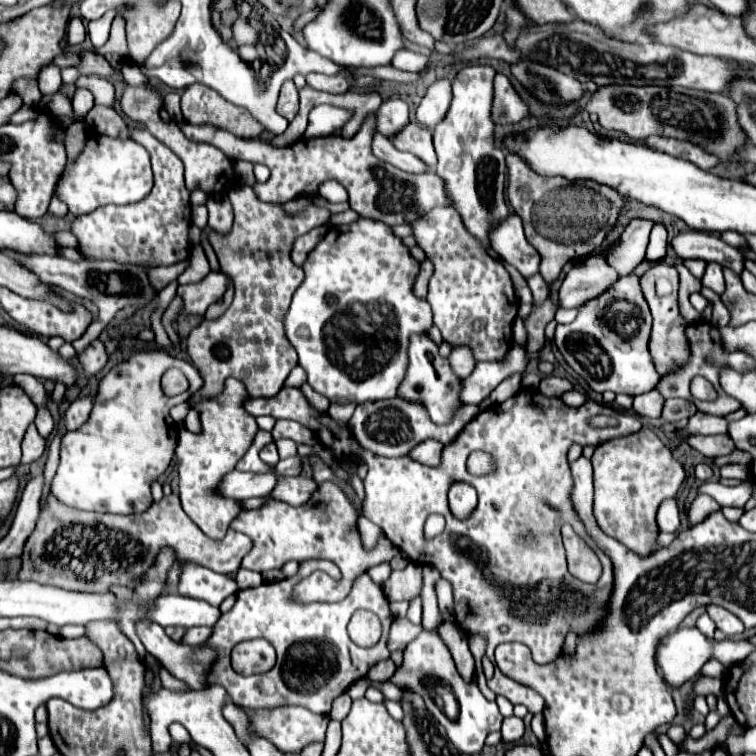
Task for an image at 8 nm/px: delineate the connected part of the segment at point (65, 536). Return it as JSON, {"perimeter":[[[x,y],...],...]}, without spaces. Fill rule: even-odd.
{"perimeter":[[[49,496],[47,510],[41,512],[37,528],[25,544],[21,578],[77,592],[107,592],[111,584],[135,588],[135,582],[149,570],[161,546],[171,546],[177,552],[177,562],[169,572],[169,586],[177,586],[181,560],[207,566],[221,574],[239,570],[243,556],[251,550],[251,540],[245,534],[229,528],[227,536],[215,542],[183,510],[171,508],[173,504],[169,500],[161,500],[153,502],[143,514],[115,516],[73,510]]]}

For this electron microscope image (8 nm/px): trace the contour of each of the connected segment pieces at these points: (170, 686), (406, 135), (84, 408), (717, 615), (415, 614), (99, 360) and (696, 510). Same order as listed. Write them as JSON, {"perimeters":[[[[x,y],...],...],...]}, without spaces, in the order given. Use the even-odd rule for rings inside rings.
{"perimeters":[[[[159,672],[159,678],[161,678],[161,682],[163,682],[163,686],[167,688],[167,690],[189,690],[189,686],[185,686],[181,680],[177,680],[177,678],[173,678],[169,672]]],[[[409,122],[405,126],[405,130],[401,130],[401,134],[395,134],[395,138],[391,142],[393,142],[393,146],[397,146],[397,150],[405,150],[405,152],[411,152],[417,158],[421,158],[429,168],[433,168],[437,164],[431,130],[427,130],[423,126]]],[[[85,394],[85,396],[79,396],[77,400],[73,400],[73,404],[69,406],[69,410],[65,414],[67,430],[77,430],[81,424],[85,424],[91,408],[93,408],[93,396],[91,394]]],[[[707,606],[707,614],[717,624],[717,628],[723,630],[725,636],[729,636],[729,638],[733,634],[743,634],[743,630],[745,630],[743,624],[741,624],[741,620],[735,614],[731,614],[729,610],[721,608],[721,606]]],[[[419,596],[409,602],[407,618],[409,618],[413,624],[421,624],[421,598],[419,598]]],[[[97,338],[91,344],[87,344],[87,348],[83,352],[77,354],[79,364],[83,368],[83,372],[87,376],[97,374],[105,364],[107,364],[107,352],[105,352],[105,344]]],[[[697,496],[693,500],[693,504],[691,504],[691,508],[687,510],[687,520],[693,526],[693,524],[703,522],[705,518],[709,518],[709,514],[719,512],[719,510],[721,510],[721,506],[713,498],[709,498],[709,496]]]]}

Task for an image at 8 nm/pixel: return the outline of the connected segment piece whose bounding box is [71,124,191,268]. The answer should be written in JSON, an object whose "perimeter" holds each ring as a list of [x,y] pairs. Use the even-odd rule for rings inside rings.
{"perimeter":[[[129,124],[129,136],[131,140],[139,142],[141,146],[145,146],[145,150],[151,154],[151,166],[153,166],[153,174],[155,174],[155,186],[153,190],[145,196],[145,200],[137,202],[137,204],[127,204],[127,206],[101,206],[97,210],[93,210],[91,214],[83,214],[77,216],[71,224],[71,232],[75,234],[79,246],[77,252],[85,258],[85,260],[115,260],[115,262],[133,262],[135,266],[145,266],[145,268],[155,268],[155,266],[163,266],[163,264],[177,264],[187,260],[191,244],[189,244],[189,226],[191,226],[191,202],[189,202],[189,190],[183,182],[183,162],[157,138],[153,138],[149,134],[149,130]]]}

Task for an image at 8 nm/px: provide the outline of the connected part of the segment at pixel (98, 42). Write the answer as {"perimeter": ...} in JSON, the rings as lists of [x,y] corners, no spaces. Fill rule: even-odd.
{"perimeter":[[[107,12],[107,14],[101,16],[99,20],[89,22],[87,32],[89,32],[89,38],[91,38],[91,42],[93,42],[95,48],[99,48],[99,46],[103,46],[103,44],[107,42],[107,38],[109,38],[109,28],[111,28],[111,20],[113,20],[113,18],[115,18],[115,12]]]}

